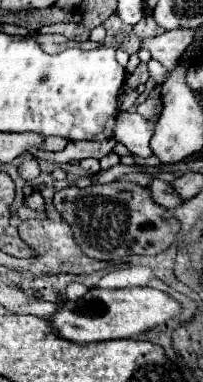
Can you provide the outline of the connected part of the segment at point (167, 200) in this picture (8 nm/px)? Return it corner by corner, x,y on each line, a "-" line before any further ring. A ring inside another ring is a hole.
153,180
147,188
151,190
153,200
155,200
159,206
167,206
167,210
173,210
173,206
177,206
177,204
181,202
181,198
173,192
173,188
171,188
169,182

